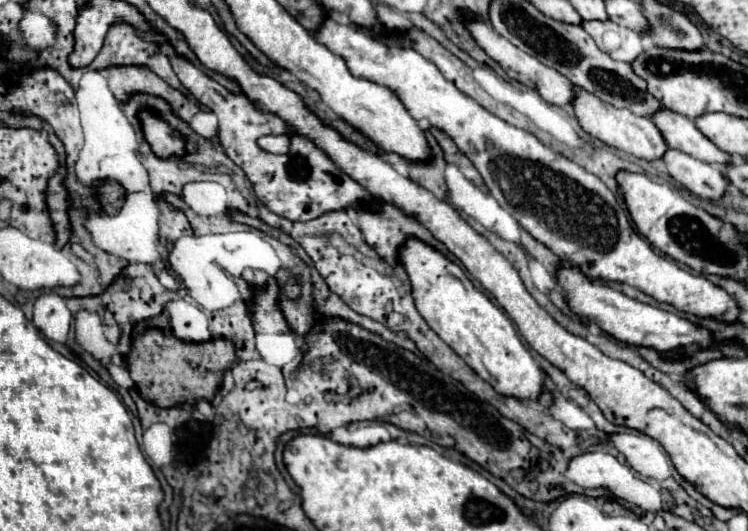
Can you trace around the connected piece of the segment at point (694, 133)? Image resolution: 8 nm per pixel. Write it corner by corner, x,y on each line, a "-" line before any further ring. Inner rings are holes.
660,109
650,119
660,129
668,147
684,151
704,163
718,163
718,165
730,163
730,155
720,151
710,139
706,139
692,119
674,113
670,109

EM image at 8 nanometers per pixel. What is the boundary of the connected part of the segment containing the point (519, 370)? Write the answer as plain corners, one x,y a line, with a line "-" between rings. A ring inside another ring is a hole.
410,239
400,249
400,263
412,281
416,307
430,329
448,343
468,367
472,367
496,393
504,397
538,401
544,391
544,371
520,341
510,317
478,291
466,273
440,251

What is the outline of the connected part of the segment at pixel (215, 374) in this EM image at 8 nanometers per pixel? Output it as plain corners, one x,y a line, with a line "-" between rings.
148,329
136,341
126,357
126,367
140,395
156,407
170,409
182,403
196,405
200,399
212,401
222,387
224,373
236,363
236,347
228,339
208,343
184,343
160,329

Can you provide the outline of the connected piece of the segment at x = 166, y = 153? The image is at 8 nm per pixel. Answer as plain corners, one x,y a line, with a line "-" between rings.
150,111
140,113
140,119
144,127
144,137
158,157
170,157
170,155
184,153
184,139
174,129
170,129
162,119
158,119

